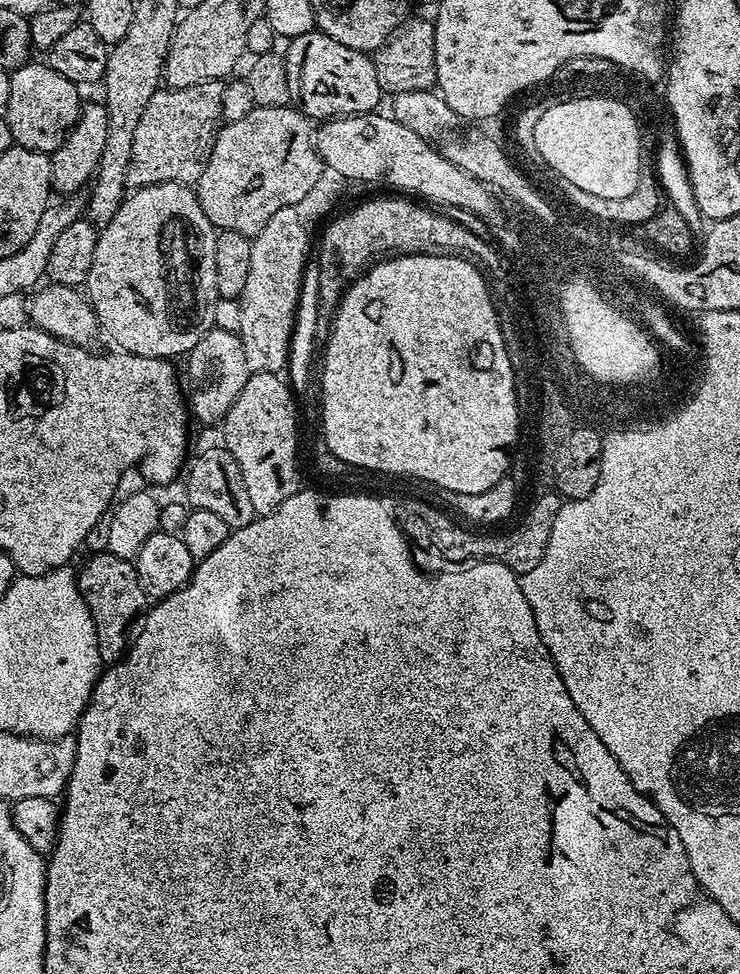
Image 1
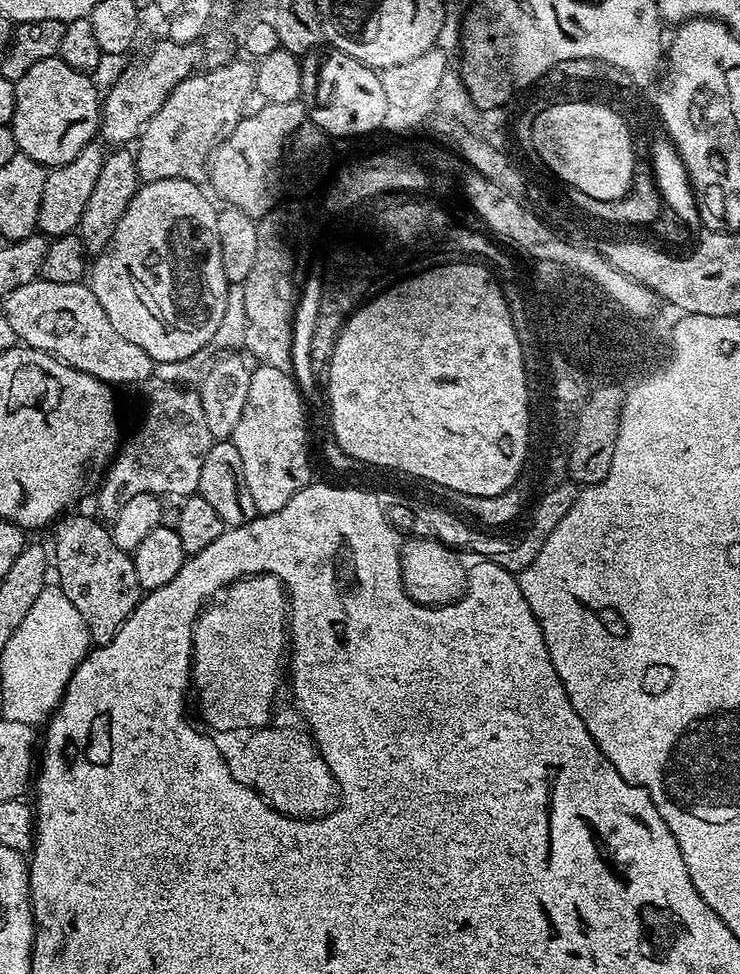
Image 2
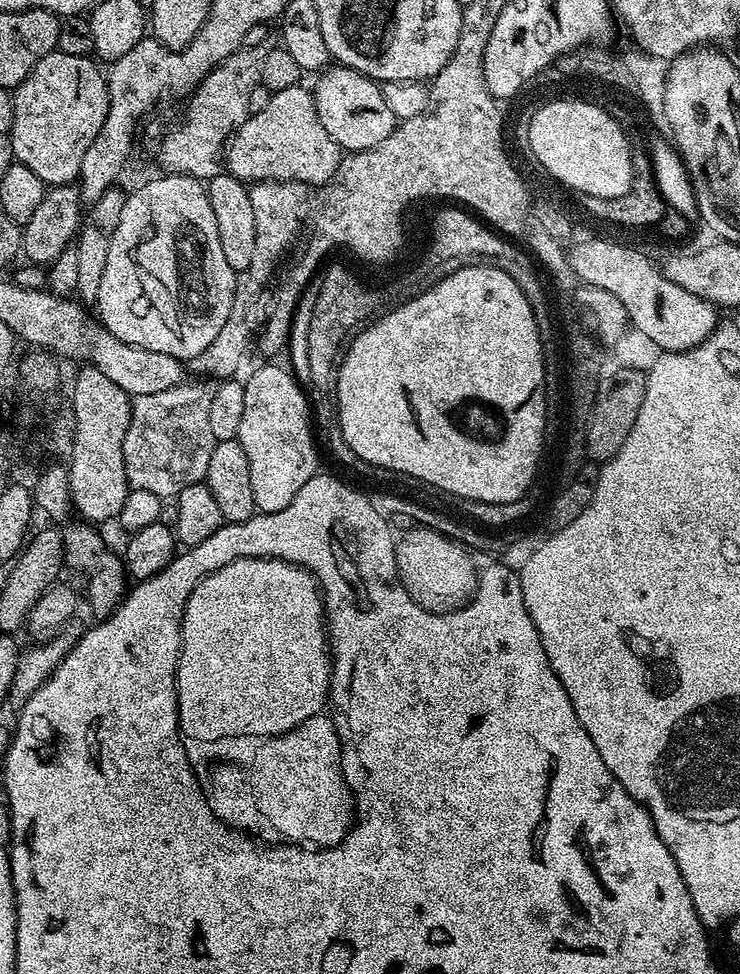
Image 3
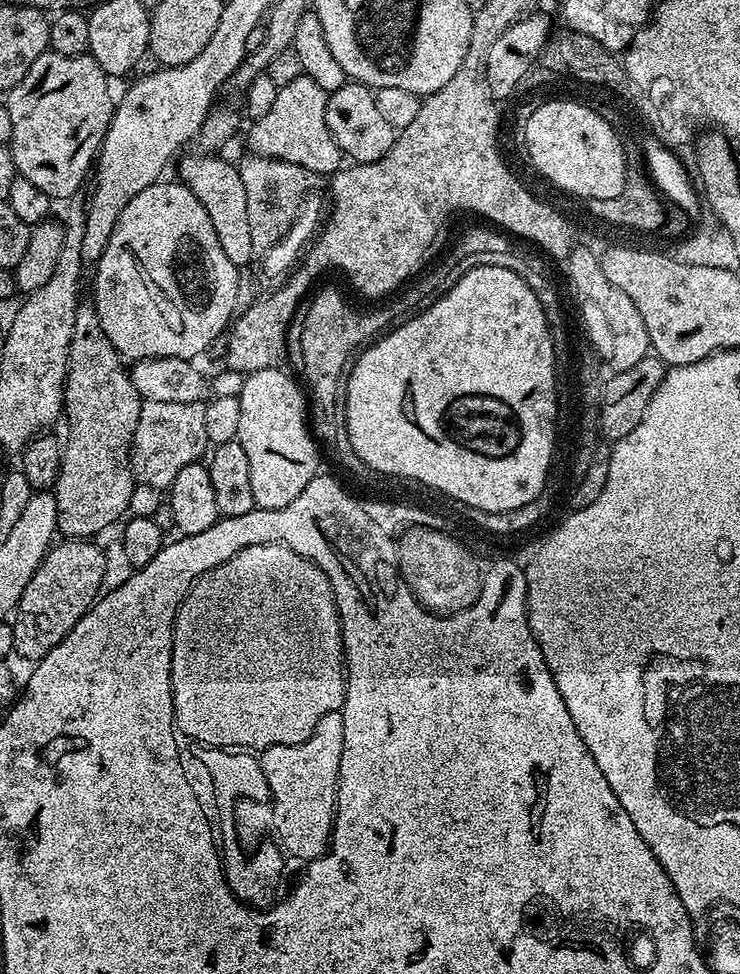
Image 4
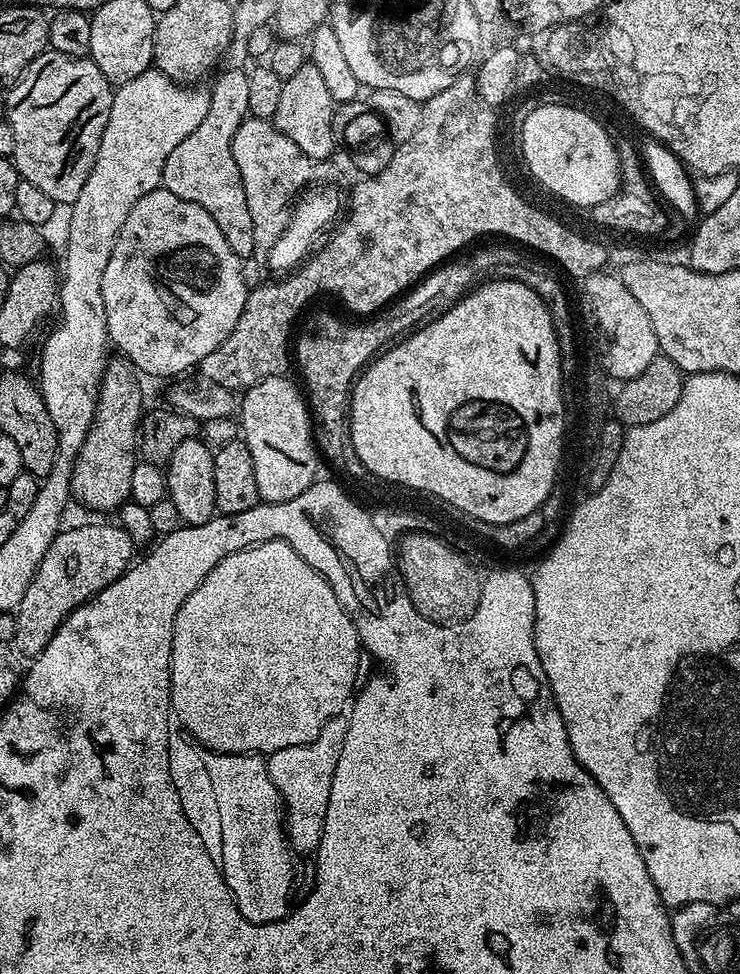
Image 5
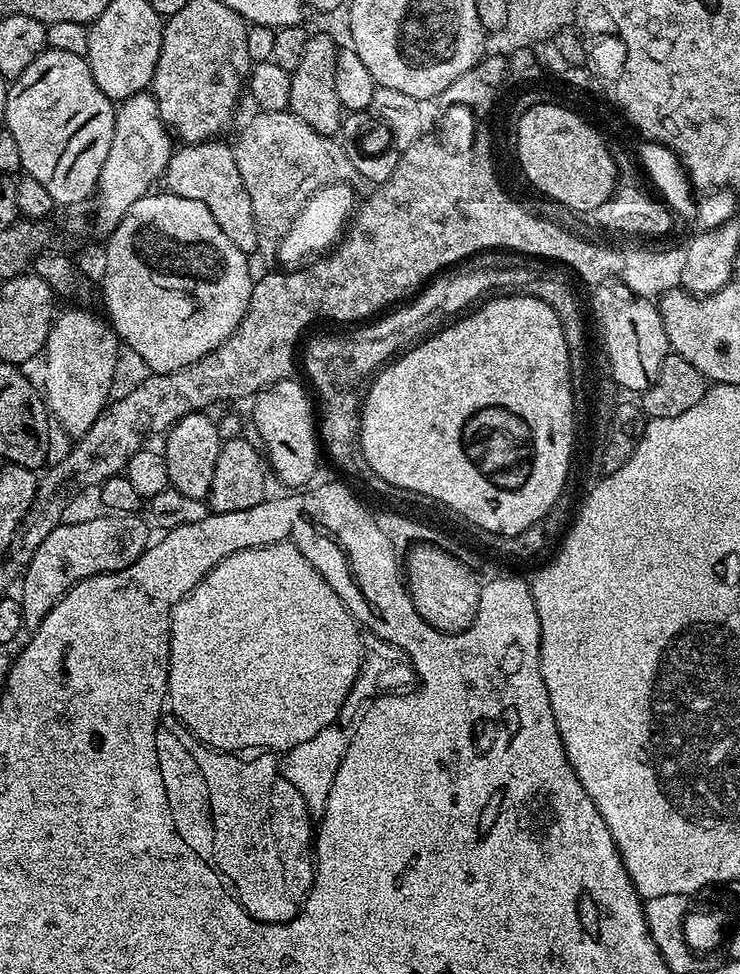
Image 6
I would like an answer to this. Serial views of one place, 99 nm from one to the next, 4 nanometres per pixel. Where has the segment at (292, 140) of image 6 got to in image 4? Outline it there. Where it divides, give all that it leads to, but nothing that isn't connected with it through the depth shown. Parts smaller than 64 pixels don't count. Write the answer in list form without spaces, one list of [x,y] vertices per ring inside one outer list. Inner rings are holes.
[[[255,154],[249,160],[239,161],[238,167],[242,186],[246,189],[246,210],[250,214],[250,239],[254,241],[254,257],[261,258],[272,246],[278,243],[294,226],[296,218],[304,205],[304,200],[317,191],[322,178],[314,170],[306,170],[302,166],[294,166],[294,162],[285,160],[265,160]]]

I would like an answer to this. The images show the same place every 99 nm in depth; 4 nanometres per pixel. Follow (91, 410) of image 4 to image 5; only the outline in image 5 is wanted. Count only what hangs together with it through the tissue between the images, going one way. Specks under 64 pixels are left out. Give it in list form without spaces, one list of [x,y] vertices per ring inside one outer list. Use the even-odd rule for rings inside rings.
[[[120,358],[109,359],[108,369],[104,371],[100,383],[92,425],[74,462],[73,493],[92,504],[96,512],[119,509],[126,498],[130,497],[130,478],[134,475],[134,466],[138,462],[138,437],[142,432],[142,417],[145,415],[144,392],[135,378],[137,379],[131,364]],[[92,480],[100,481],[92,484]],[[116,480],[120,480],[120,488],[116,485]]]

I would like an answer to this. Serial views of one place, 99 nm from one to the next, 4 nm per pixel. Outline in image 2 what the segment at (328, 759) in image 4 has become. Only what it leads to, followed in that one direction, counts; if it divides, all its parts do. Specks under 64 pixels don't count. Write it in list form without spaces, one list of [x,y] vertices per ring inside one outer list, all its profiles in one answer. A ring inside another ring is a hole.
[[[265,730],[243,739],[236,739],[235,736],[221,738],[219,744],[240,780],[256,784],[264,795],[271,795],[272,788],[278,785],[273,803],[279,804],[285,811],[312,812],[316,815],[335,805],[338,796],[336,781],[324,771],[324,765],[317,760],[313,746],[305,734]]]

